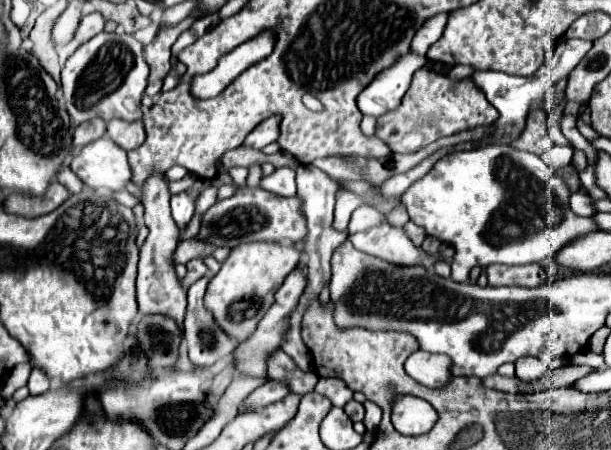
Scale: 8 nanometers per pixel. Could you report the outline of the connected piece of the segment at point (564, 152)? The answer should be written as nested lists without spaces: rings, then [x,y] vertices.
[[[554,145],[546,153],[546,161],[548,161],[550,169],[558,171],[558,169],[562,169],[564,165],[568,165],[572,161],[572,149],[570,147],[558,147],[558,145]]]

